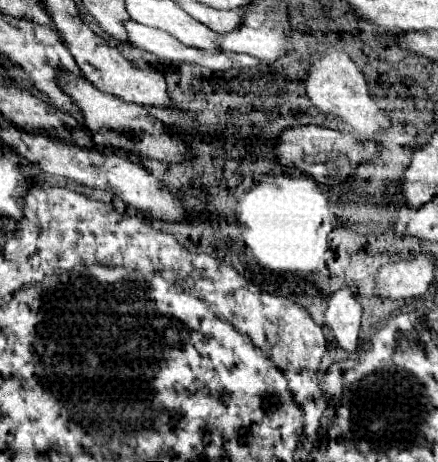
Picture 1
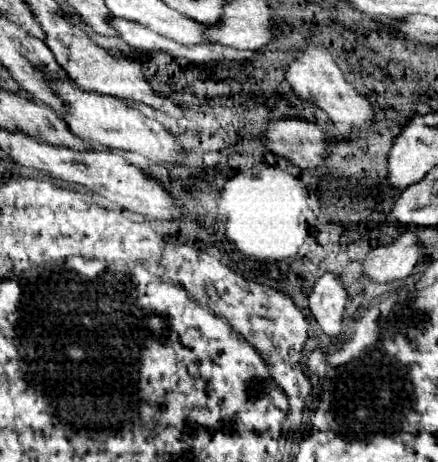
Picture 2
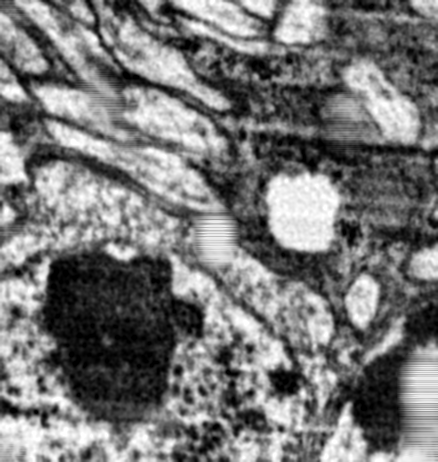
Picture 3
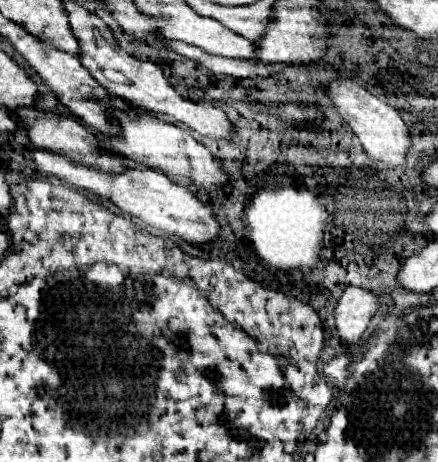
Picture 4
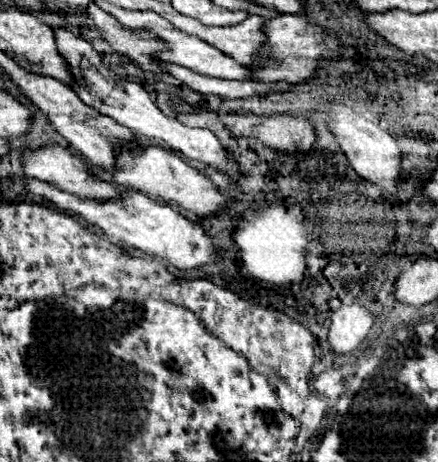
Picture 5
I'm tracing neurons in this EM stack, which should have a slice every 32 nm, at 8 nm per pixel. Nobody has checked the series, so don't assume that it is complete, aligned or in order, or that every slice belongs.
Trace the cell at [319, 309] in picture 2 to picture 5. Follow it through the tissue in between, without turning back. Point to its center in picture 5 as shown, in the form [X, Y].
[352, 324]

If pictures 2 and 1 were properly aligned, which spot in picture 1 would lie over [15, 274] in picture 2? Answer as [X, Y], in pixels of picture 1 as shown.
[34, 280]

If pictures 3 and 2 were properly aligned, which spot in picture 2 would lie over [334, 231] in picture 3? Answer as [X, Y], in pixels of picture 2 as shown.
[299, 233]

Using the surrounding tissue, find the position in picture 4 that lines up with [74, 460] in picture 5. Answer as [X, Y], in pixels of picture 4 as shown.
[81, 437]

